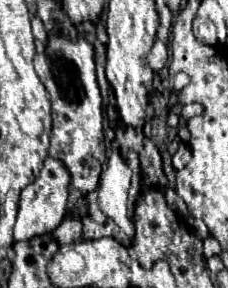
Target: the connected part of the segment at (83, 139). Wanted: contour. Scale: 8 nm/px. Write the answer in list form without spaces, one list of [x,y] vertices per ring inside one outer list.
[[[60,28],[48,38],[46,50],[34,56],[34,68],[46,86],[52,102],[52,134],[50,134],[50,156],[70,160],[74,168],[72,186],[86,194],[98,188],[100,170],[106,162],[104,154],[104,132],[102,132],[102,98],[96,84],[94,70],[94,50],[84,40],[78,38],[70,42],[60,36]]]

